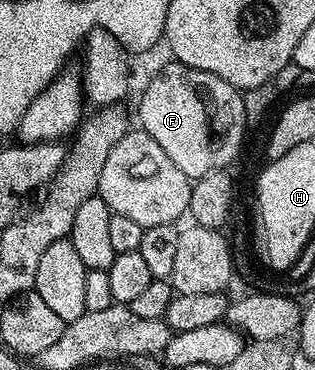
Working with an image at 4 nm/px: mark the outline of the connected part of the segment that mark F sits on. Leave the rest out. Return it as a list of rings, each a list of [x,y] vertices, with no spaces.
[[[177,60],[171,63],[147,84],[138,102],[141,129],[168,152],[172,164],[191,180],[213,170],[227,169],[246,134],[248,115],[243,95],[220,76],[183,66]]]

